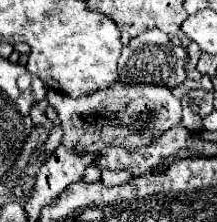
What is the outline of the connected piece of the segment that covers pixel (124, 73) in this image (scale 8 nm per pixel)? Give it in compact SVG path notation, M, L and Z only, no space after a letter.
M159 29L145 31L143 35L137 35L135 39L131 39L127 47L123 47L121 57L119 57L119 81L131 81L131 83L147 81L147 83L165 85L165 87L173 89L179 83L183 83L187 77L185 75L185 67L187 67L185 57L187 57L185 49L175 45L163 31L159 31Z

